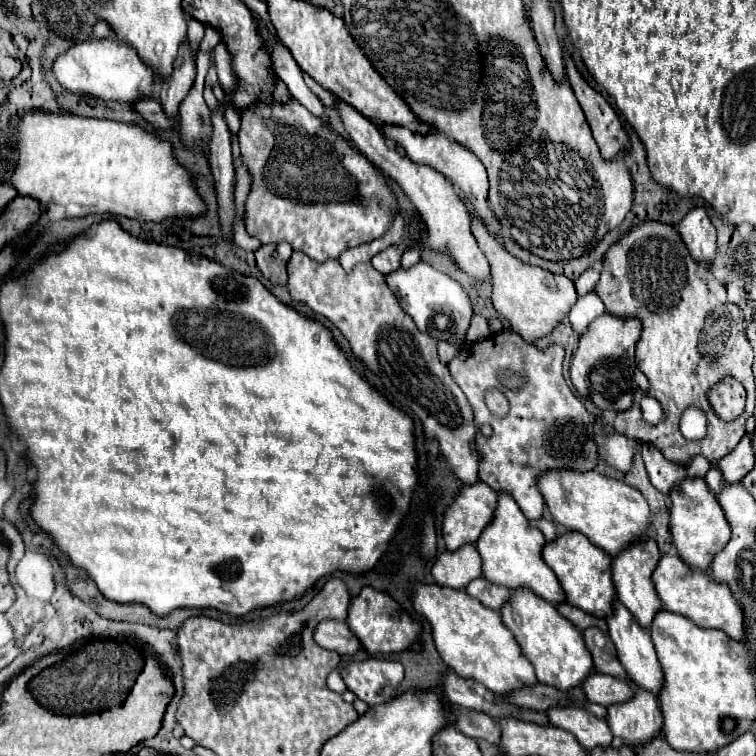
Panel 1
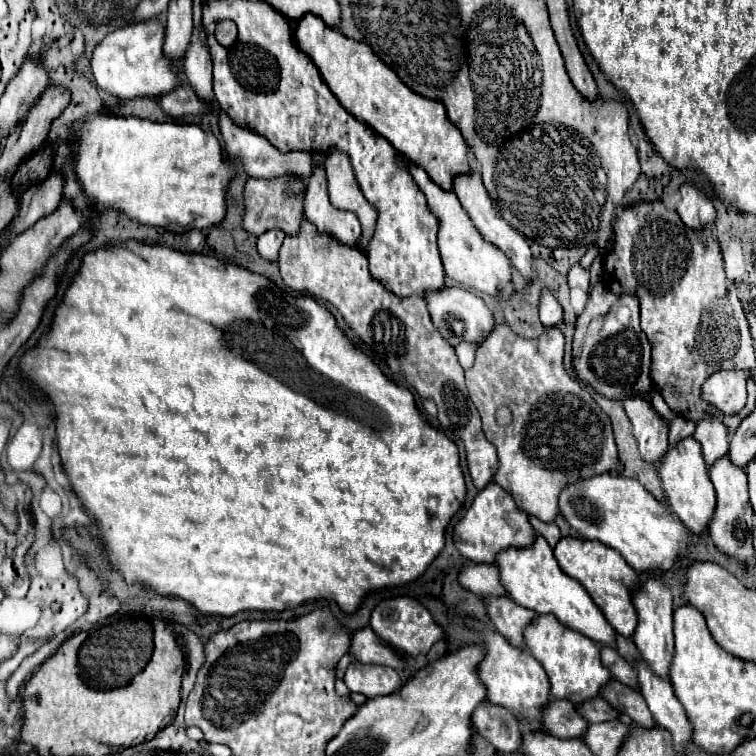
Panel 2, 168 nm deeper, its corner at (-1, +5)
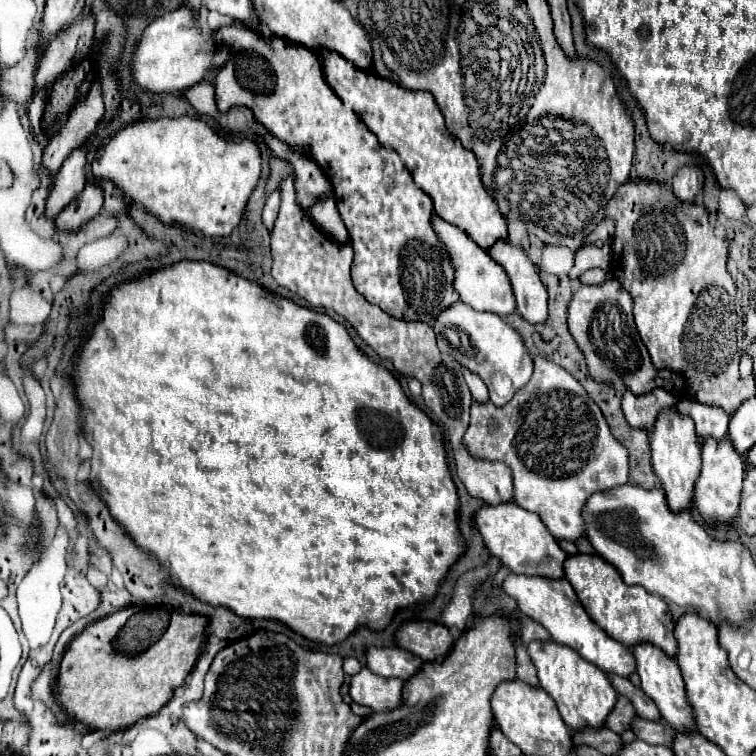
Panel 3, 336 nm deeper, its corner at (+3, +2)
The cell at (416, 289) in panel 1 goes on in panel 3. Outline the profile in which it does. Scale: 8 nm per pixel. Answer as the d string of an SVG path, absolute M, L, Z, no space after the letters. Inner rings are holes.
M455 302L435 318L433 328L439 350L451 354L461 366L477 372L485 380L489 398L495 406L505 406L513 394L529 382L533 374L531 356L527 354L521 336L501 316L479 312L465 302ZM451 336L457 336L457 340L451 340Z

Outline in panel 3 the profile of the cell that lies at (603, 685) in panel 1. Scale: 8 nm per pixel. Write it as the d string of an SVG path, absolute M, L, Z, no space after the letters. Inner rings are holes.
M639 718L631 724L631 730L635 732L637 738L649 742L649 744L663 744L669 746L669 736L665 734L665 726L661 726L661 722L647 722L645 718Z

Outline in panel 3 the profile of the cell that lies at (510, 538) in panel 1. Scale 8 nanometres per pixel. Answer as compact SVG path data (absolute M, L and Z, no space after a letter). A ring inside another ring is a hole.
M509 574L503 582L503 590L517 602L519 612L527 614L529 618L541 622L549 636L557 644L565 644L577 650L585 660L597 664L603 672L613 672L619 676L629 676L635 670L633 654L621 642L609 638L585 612L581 606L573 586L565 578L545 578L545 576L525 576L525 574Z

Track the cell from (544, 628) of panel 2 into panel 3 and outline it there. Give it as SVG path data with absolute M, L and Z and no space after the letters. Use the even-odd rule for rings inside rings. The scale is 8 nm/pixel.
M533 640L529 646L529 656L537 668L539 686L549 692L549 696L555 700L565 724L573 730L589 726L603 726L609 710L617 702L617 692L613 690L611 682L607 680L607 674L597 668L595 664L587 662L577 654L577 650L569 646L555 644L553 640Z

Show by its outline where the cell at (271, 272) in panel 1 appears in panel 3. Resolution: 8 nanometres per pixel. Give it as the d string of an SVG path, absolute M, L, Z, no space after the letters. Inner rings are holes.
M275 190L267 198L267 204L263 208L263 226L267 228L267 232L273 232L273 226L275 226L275 220L277 220L277 212L279 212L279 190Z

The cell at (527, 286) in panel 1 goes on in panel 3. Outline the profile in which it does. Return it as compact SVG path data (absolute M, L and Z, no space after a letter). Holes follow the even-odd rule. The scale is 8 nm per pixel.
M603 244L603 248L597 246L583 246L575 254L575 266L569 272L571 280L579 280L579 276L589 268L611 268L611 248L609 244Z

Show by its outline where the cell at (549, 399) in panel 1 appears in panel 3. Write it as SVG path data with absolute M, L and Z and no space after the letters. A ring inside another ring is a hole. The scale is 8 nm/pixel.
M533 356L533 366L531 380L509 404L497 408L473 400L465 444L477 458L505 462L513 472L513 500L539 514L555 538L575 540L583 536L581 508L589 494L629 482L627 450L609 432L599 406L563 366L545 356ZM491 418L499 422L493 434L487 426Z

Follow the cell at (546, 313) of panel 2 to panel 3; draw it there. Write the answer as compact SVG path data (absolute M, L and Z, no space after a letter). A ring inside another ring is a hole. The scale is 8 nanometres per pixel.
M497 240L487 248L487 254L505 268L517 298L517 312L531 324L543 322L547 318L547 290L529 254L511 240Z

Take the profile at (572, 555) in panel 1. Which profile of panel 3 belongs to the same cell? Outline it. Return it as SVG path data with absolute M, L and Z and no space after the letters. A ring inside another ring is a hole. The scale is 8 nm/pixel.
M569 554L565 564L565 578L571 582L577 598L587 610L589 618L603 628L611 638L625 646L635 646L645 640L653 640L655 646L663 648L669 656L675 656L677 644L673 638L673 618L667 604L649 594L643 586L627 586L621 574L597 554Z

